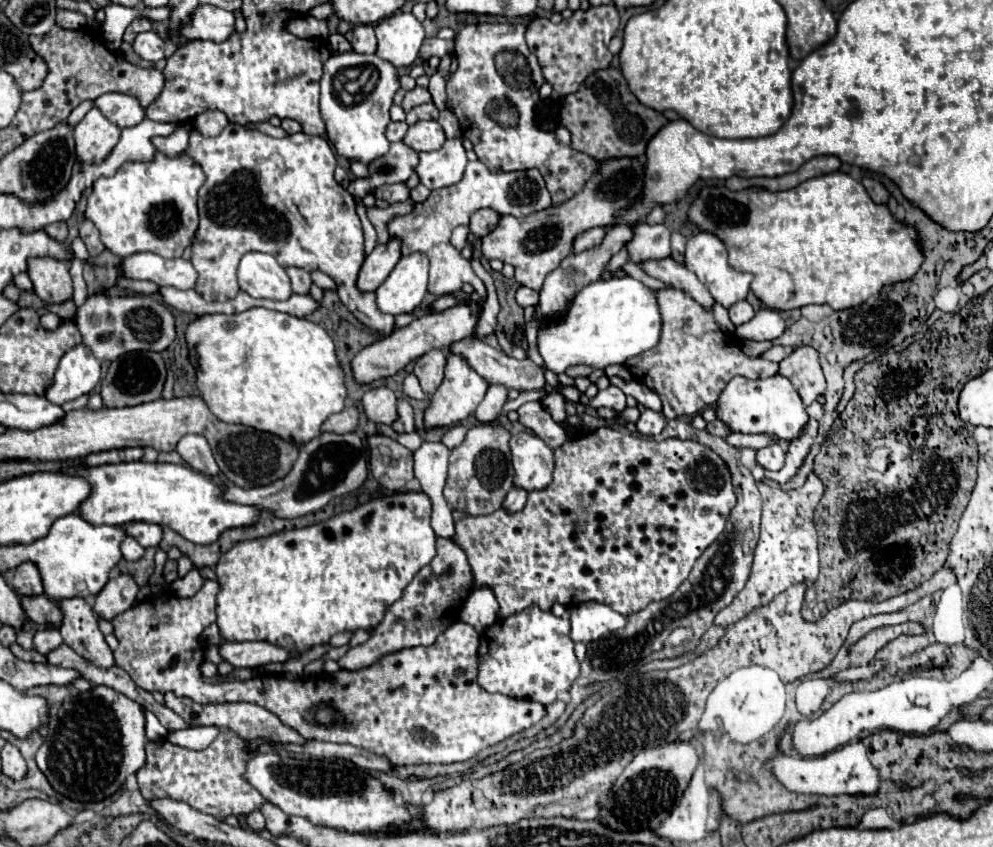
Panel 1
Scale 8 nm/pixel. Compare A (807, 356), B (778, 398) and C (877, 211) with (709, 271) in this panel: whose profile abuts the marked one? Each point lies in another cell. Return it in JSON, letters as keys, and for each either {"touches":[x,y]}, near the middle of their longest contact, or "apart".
{"A":"apart","B":"apart","C":{"touches":[728,255]}}

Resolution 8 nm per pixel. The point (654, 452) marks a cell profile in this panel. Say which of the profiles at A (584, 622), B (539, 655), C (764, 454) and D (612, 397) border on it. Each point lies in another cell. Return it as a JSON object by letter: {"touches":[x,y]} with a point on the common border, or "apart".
{"A":{"touches":[601,603]},"B":{"touches":[524,608]},"C":"apart","D":"apart"}

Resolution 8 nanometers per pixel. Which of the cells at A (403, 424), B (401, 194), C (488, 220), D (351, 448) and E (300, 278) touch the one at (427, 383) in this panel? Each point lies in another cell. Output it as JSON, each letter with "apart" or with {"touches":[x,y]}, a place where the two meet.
{"A":"apart","B":"apart","C":"apart","D":"apart","E":"apart"}

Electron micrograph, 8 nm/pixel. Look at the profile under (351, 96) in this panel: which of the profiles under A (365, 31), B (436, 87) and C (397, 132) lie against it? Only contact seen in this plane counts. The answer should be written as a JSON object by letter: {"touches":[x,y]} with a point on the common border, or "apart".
{"A":{"touches":[362,53]},"B":"apart","C":{"touches":[386,134]}}

